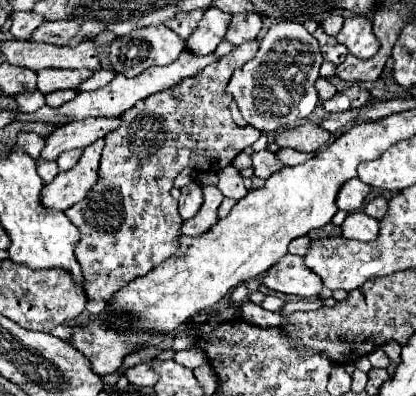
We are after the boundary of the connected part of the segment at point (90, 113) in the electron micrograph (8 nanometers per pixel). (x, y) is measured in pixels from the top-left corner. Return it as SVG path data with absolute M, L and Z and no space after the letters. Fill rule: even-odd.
M184 50L182 56L166 66L152 66L148 70L144 70L140 76L136 78L126 78L124 74L116 74L112 82L108 82L104 88L98 88L94 92L78 92L74 100L62 104L60 108L40 108L38 112L32 114L24 114L24 112L16 112L16 122L44 122L50 126L60 126L60 124L68 124L72 120L84 120L84 118L118 118L122 112L126 112L128 108L132 108L138 100L144 100L152 94L158 94L162 90L172 88L174 84L180 84L184 78L196 76L202 68L206 68L208 64L220 60L214 52L206 54L206 56L194 56L194 52Z

